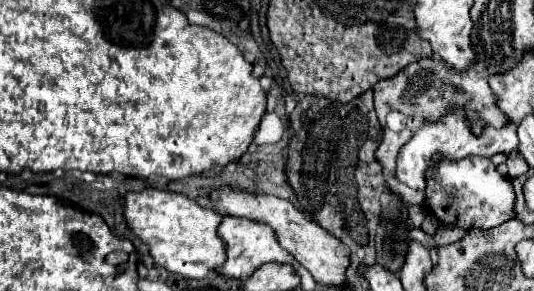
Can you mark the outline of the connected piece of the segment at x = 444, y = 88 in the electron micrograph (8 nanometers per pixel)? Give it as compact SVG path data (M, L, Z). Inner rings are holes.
M422 58L418 62L408 64L408 68L402 68L396 76L380 80L374 86L374 106L384 130L382 144L376 150L376 160L388 172L394 172L396 156L404 142L410 140L412 132L416 132L416 128L420 128L424 120L440 120L446 108L464 108L464 112L468 112L468 122L474 134L480 134L484 126L502 128L506 124L506 116L496 106L496 98L486 78L478 78L468 72L464 76L456 76L456 72L448 72L448 68L444 68L444 62L436 58ZM392 110L398 110L406 116L406 128L400 132L394 132L386 126L386 114Z

